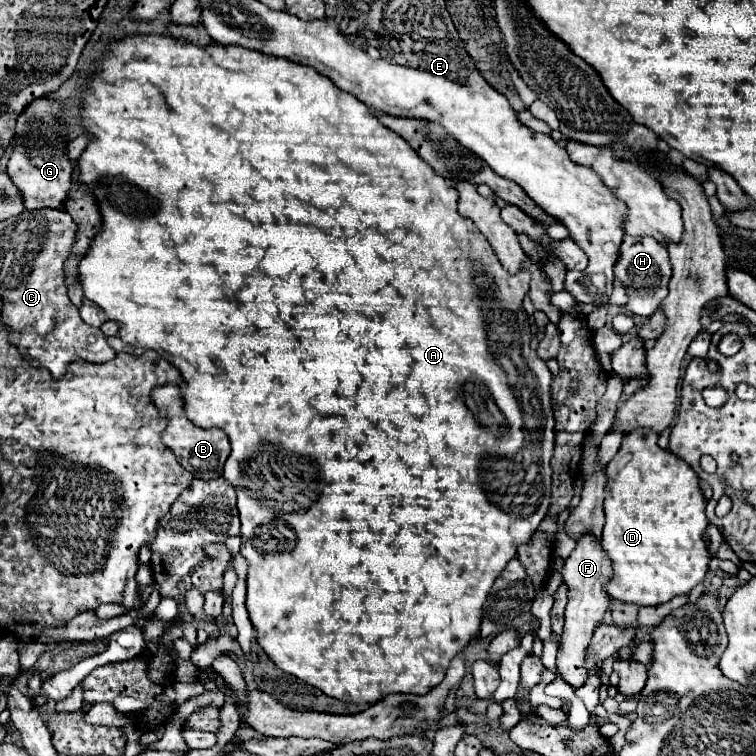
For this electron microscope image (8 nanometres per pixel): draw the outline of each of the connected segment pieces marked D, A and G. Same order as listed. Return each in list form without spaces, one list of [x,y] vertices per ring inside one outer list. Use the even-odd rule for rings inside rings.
[[[637,429],[623,437],[617,455],[607,465],[607,493],[605,493],[605,527],[601,545],[613,563],[613,579],[607,585],[611,599],[635,603],[641,607],[661,605],[677,595],[687,595],[693,587],[705,581],[711,553],[705,543],[707,499],[699,487],[695,471],[677,455],[657,445],[659,435],[649,429]]]
[[[133,35],[119,43],[111,45],[111,53],[103,57],[103,63],[97,67],[95,75],[89,79],[89,89],[83,101],[85,109],[81,113],[83,125],[89,133],[89,145],[79,157],[81,181],[93,187],[93,195],[101,205],[103,227],[97,239],[93,239],[85,259],[79,263],[83,295],[97,303],[111,321],[119,325],[119,337],[129,345],[139,345],[143,349],[155,349],[169,363],[173,363],[181,375],[185,377],[187,387],[181,389],[181,397],[185,399],[187,417],[203,429],[221,429],[231,439],[231,457],[225,463],[223,477],[237,491],[237,509],[241,509],[241,555],[247,559],[247,611],[251,623],[257,633],[259,645],[265,653],[275,661],[279,669],[295,675],[297,679],[321,689],[325,695],[343,699],[349,703],[375,703],[389,693],[419,693],[423,695],[431,687],[439,685],[449,669],[453,657],[457,657],[471,639],[475,639],[481,625],[481,611],[487,599],[487,593],[495,579],[505,569],[507,561],[517,555],[517,547],[527,543],[533,537],[533,531],[545,519],[551,505],[551,457],[555,447],[555,419],[553,419],[553,403],[551,403],[551,381],[553,375],[547,363],[531,349],[531,329],[527,321],[513,321],[511,327],[505,321],[495,321],[501,313],[523,313],[523,297],[529,291],[531,275],[521,269],[519,273],[509,273],[501,267],[493,249],[485,241],[481,233],[477,233],[469,219],[457,213],[457,191],[447,185],[447,181],[437,175],[397,133],[389,131],[369,105],[361,103],[355,95],[333,87],[333,81],[313,67],[303,67],[301,63],[293,63],[289,59],[281,59],[275,55],[265,55],[259,51],[243,49],[237,45],[219,45],[211,43],[205,49],[199,49],[191,43],[181,43],[169,35]],[[495,463],[513,463],[513,469],[493,467]],[[301,501],[313,501],[307,509],[301,511]],[[287,525],[293,527],[295,535],[287,535]]]
[[[41,97],[25,107],[25,113],[17,117],[15,147],[7,163],[7,175],[21,191],[25,209],[63,207],[67,191],[71,187],[73,163],[67,157],[67,137],[71,127],[63,121],[63,105],[55,99]]]

